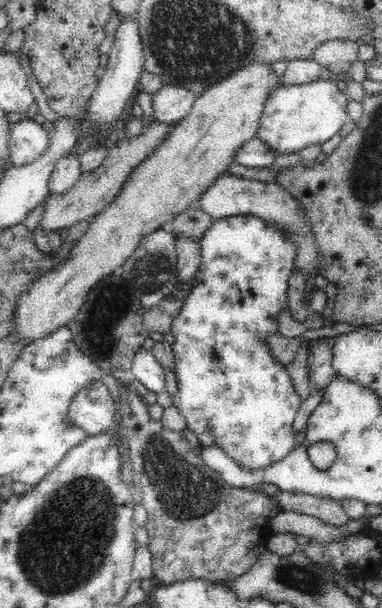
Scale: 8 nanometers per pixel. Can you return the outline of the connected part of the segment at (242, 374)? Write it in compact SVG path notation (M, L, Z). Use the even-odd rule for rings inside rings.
M234 215L234 217L224 217L222 219L212 219L210 225L207 227L206 231L202 233L202 237L197 242L198 246L200 246L200 259L197 263L198 269L193 279L192 287L189 289L188 295L183 299L182 307L178 312L178 315L175 315L171 319L171 324L168 331L168 338L171 340L171 349L172 349L172 361L174 363L173 367L171 368L174 371L174 375L176 376L176 385L178 389L176 389L176 393L172 396L172 403L176 409L178 409L178 413L182 417L184 417L184 421L186 423L185 428L188 431L192 431L194 433L194 437L196 437L198 441L198 445L200 447L208 447L212 442L218 442L220 447L224 450L224 453L227 453L238 465L245 467L248 471L258 471L258 469L268 469L270 465L274 465L274 463L278 463L281 459L284 459L296 446L296 433L292 430L292 425L294 425L294 419L296 419L296 413L300 409L301 402L300 397L296 394L296 387L294 387L294 383L292 381L292 377L288 370L286 370L286 366L282 364L282 362L276 360L276 356L272 354L272 350L270 350L270 346L268 346L268 342L266 339L268 337L274 337L274 335L280 334L280 320L278 317L288 309L288 279L290 279L290 275L292 275L292 271L294 270L293 261L294 257L296 257L296 246L288 240L288 236L286 234L282 234L280 230L276 230L273 227L268 227L261 219L254 217L253 215ZM209 425L211 430L208 432L206 427Z

